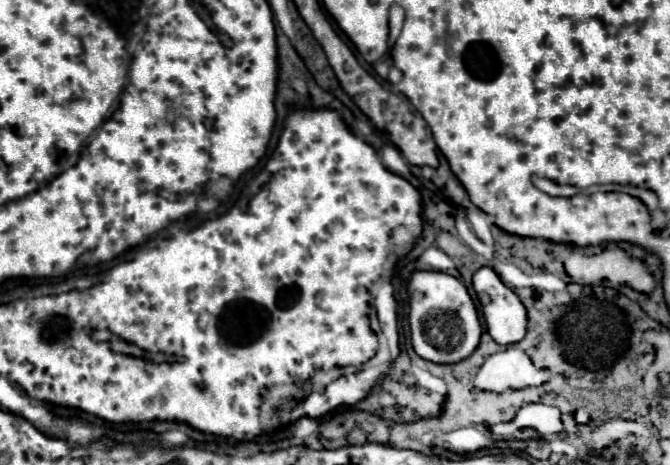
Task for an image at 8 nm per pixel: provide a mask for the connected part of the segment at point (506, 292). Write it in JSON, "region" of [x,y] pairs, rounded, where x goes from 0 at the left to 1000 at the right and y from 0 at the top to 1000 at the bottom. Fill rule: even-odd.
{"region":[[[722,572],[707,589],[707,619],[716,654],[722,658],[722,688],[728,701],[728,718],[743,740],[767,740],[776,735],[785,718],[785,662],[776,641],[749,611],[743,589]]]}

